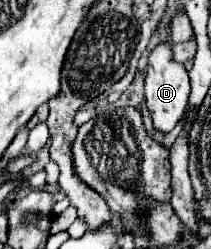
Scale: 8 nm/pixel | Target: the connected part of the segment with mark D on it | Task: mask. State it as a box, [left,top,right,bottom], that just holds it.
[144,42,190,132]

